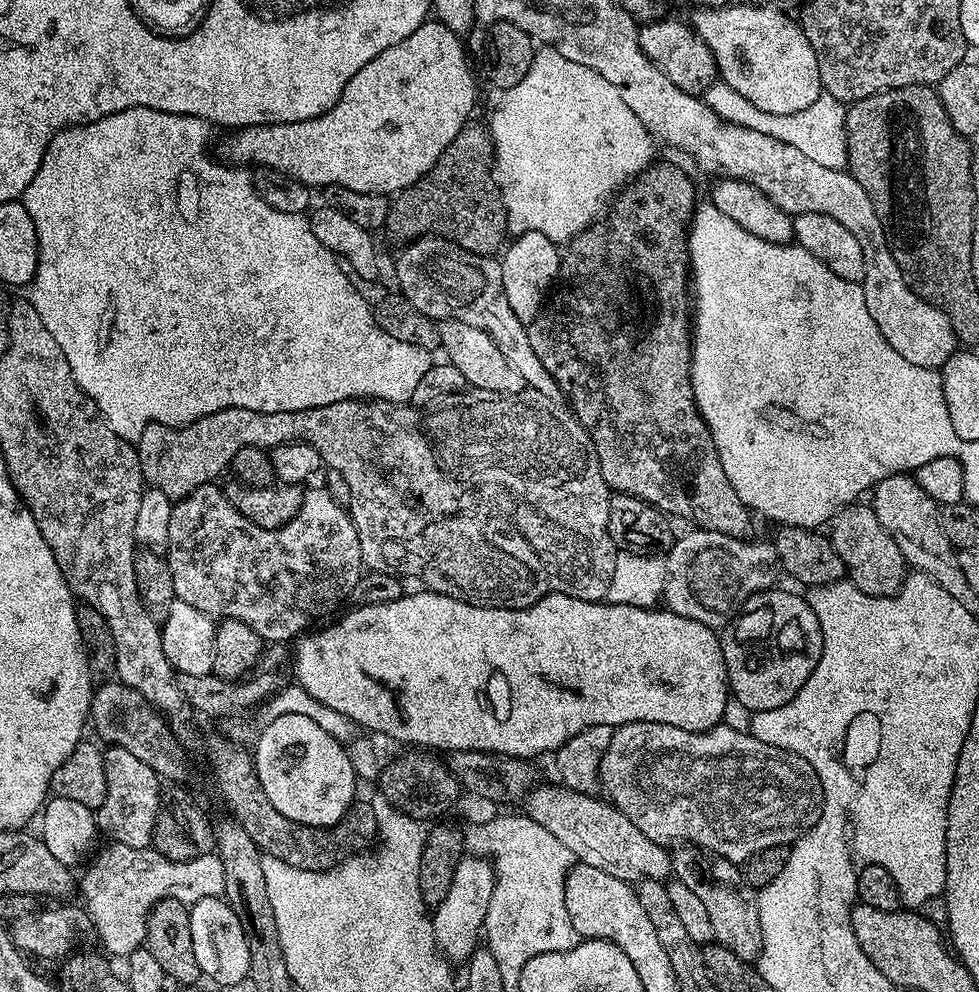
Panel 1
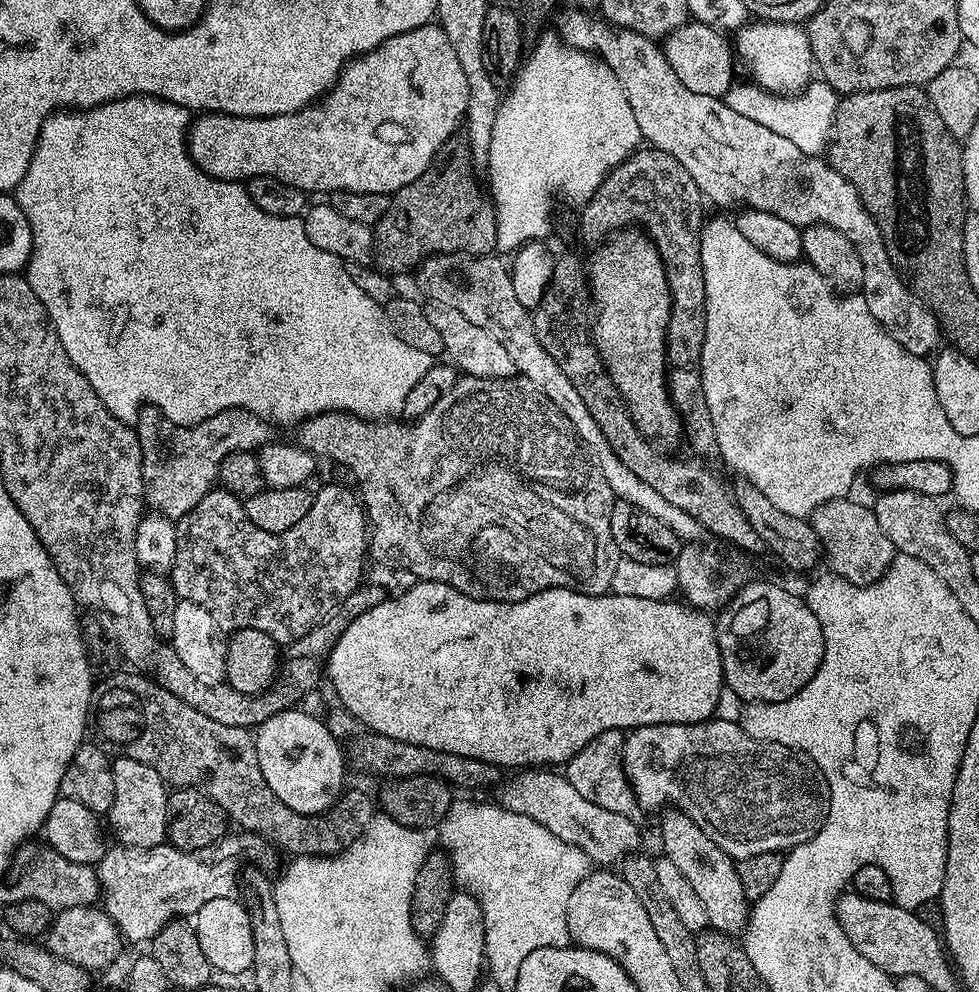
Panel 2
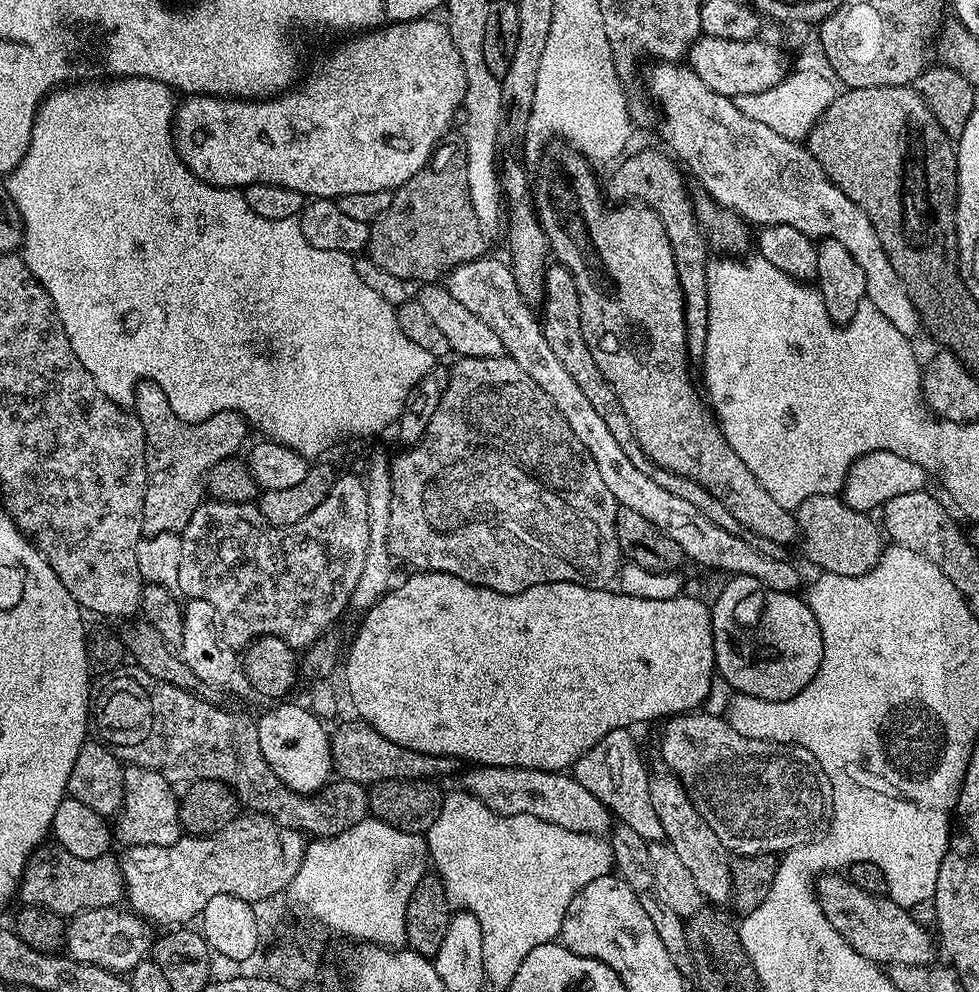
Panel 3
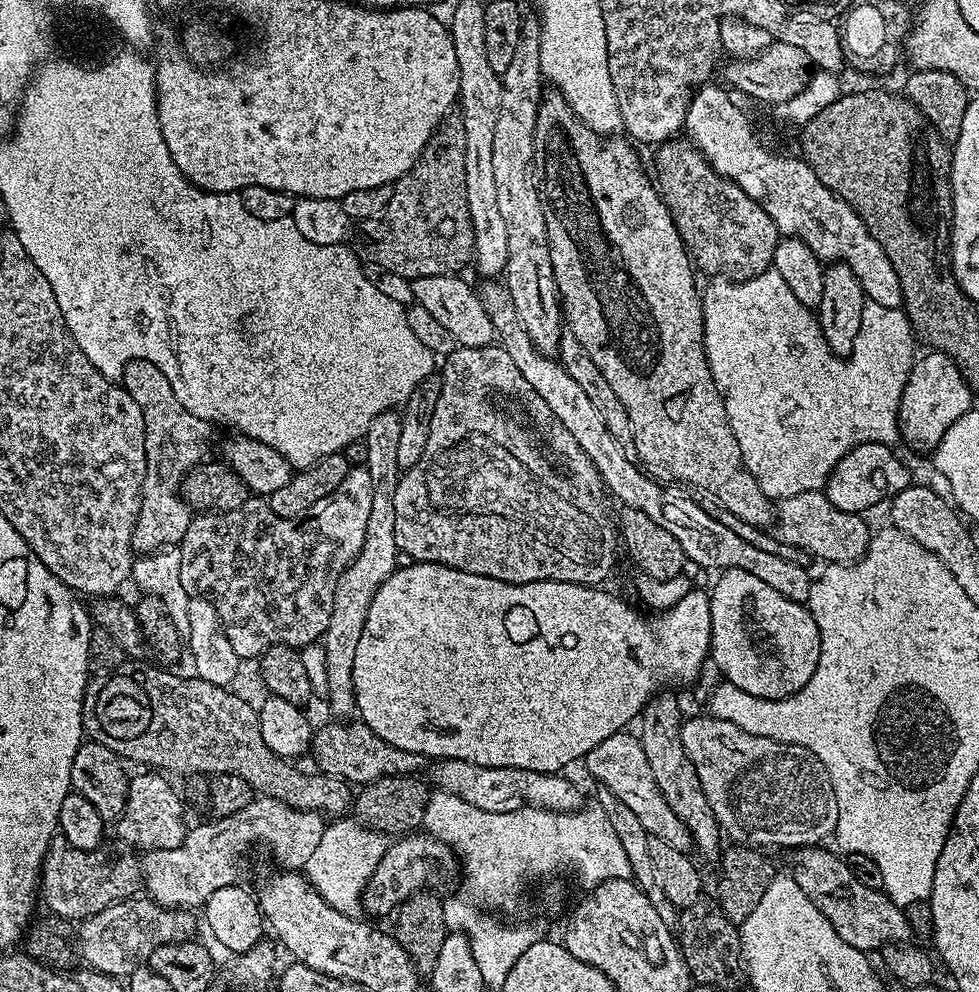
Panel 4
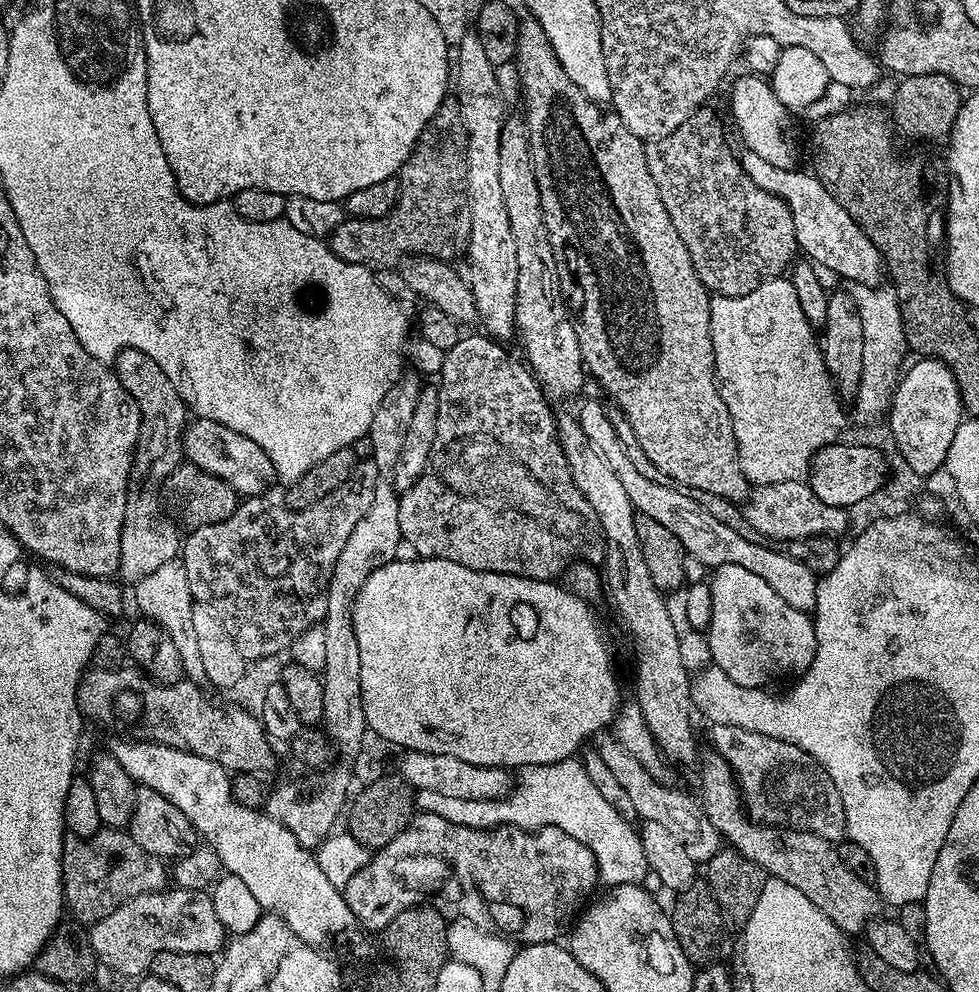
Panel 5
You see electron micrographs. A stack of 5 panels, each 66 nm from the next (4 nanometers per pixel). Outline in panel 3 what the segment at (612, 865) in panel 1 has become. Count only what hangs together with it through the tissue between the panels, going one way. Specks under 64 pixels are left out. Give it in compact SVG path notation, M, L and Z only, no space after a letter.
M472 766L467 770L469 772L464 776L463 791L475 796L485 808L498 816L533 816L571 832L604 834L613 827L614 816L608 807L598 802L598 798L594 798L586 786L579 784L575 775L533 768Z

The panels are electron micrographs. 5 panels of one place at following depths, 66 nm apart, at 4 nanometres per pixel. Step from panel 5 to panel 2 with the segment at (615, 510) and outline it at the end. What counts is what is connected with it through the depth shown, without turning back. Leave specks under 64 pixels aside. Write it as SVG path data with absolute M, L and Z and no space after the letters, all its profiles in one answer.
M668 810L660 818L660 840L664 843L663 855L670 862L674 862L674 866L678 866L678 870L686 874L690 886L694 886L694 894L698 894L702 906L706 909L709 925L717 928L719 932L743 933L748 927L750 901L742 890L742 878L738 878L737 861L728 856L726 850L722 850L722 846L711 840L684 812Z

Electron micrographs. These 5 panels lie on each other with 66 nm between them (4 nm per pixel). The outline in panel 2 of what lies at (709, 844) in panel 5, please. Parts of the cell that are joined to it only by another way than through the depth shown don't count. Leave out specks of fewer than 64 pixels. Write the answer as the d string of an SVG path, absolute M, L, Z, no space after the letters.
M619 728L600 732L598 738L582 746L582 750L578 750L578 754L574 754L574 758L570 758L568 763L563 765L562 774L570 782L570 786L574 786L574 790L582 794L582 798L606 810L614 810L614 814L622 814L626 818L636 820L642 809L624 773L624 738L625 733Z

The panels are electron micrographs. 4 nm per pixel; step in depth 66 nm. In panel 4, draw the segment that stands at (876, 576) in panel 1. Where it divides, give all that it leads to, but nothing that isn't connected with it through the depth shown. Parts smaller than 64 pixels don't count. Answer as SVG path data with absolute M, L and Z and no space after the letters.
M823 491L794 494L779 501L774 512L774 536L781 544L803 548L809 557L816 556L828 564L851 564L864 557L870 531L863 515L838 510Z

